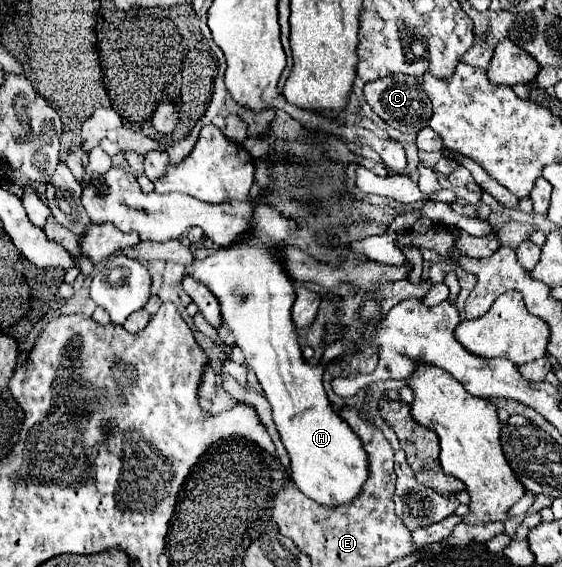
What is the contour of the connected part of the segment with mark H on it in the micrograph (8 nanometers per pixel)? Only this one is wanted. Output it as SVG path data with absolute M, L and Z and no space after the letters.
M259 204L251 222L251 238L233 248L219 250L207 260L193 260L185 274L217 294L225 326L235 334L235 344L243 350L247 366L257 374L273 408L273 422L291 456L293 482L315 502L339 506L351 502L365 484L369 474L367 456L363 454L361 440L331 408L321 384L323 368L309 366L297 342L291 320L295 288L293 280L285 276L281 262L277 262L275 250L277 244L289 240L295 228L295 220L283 218L267 204Z

